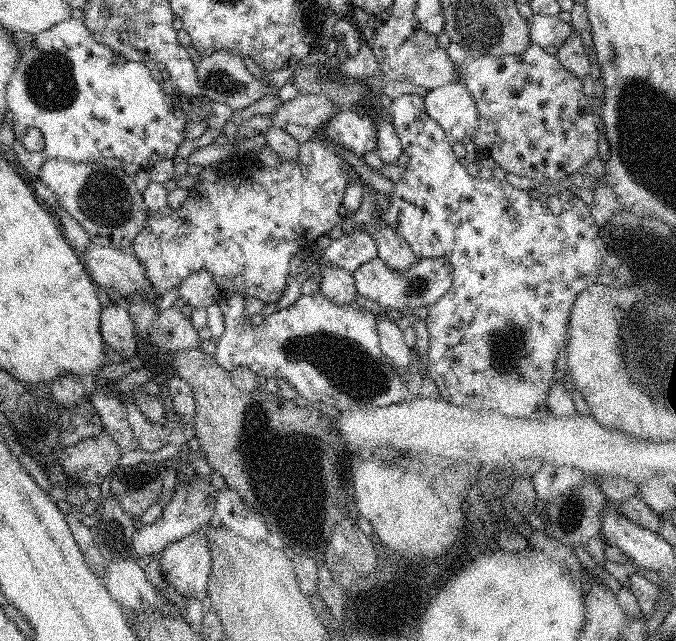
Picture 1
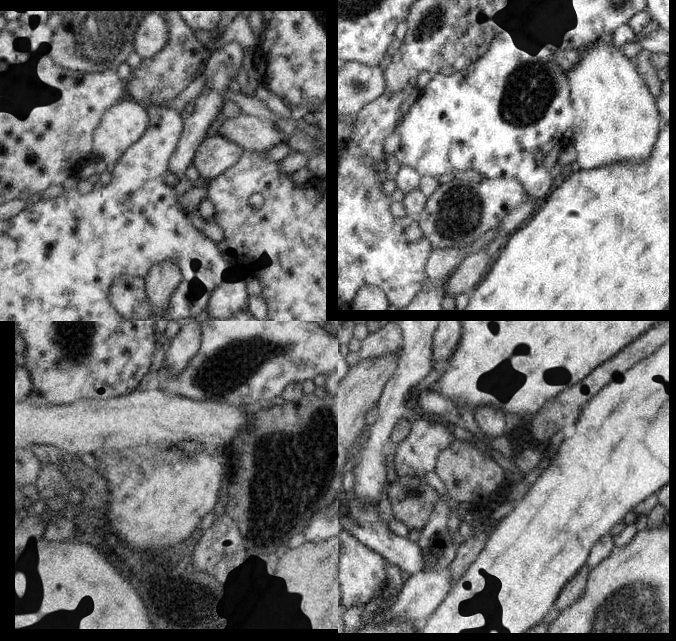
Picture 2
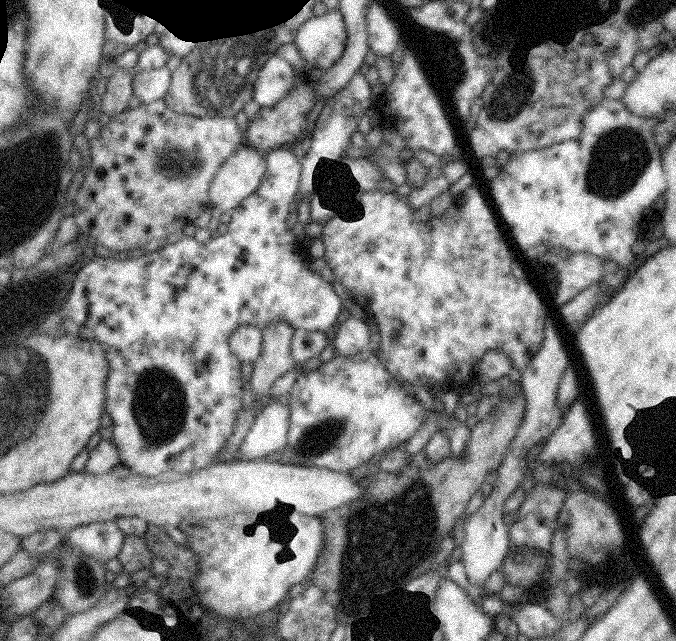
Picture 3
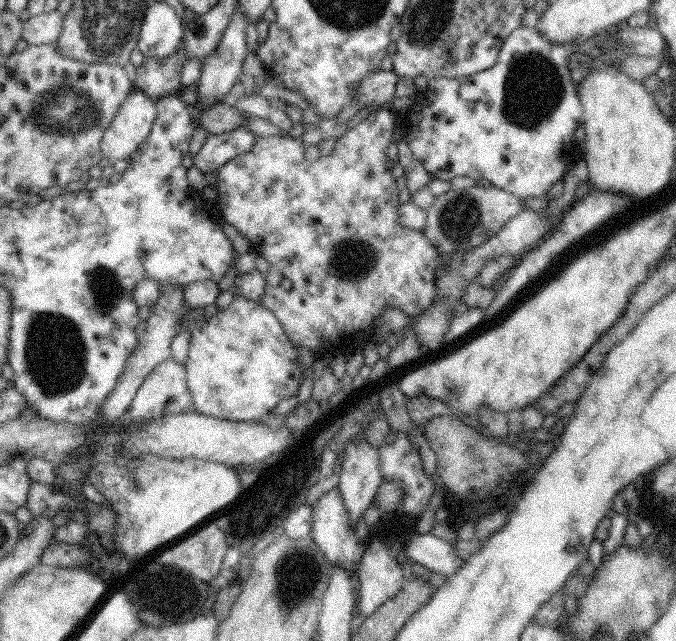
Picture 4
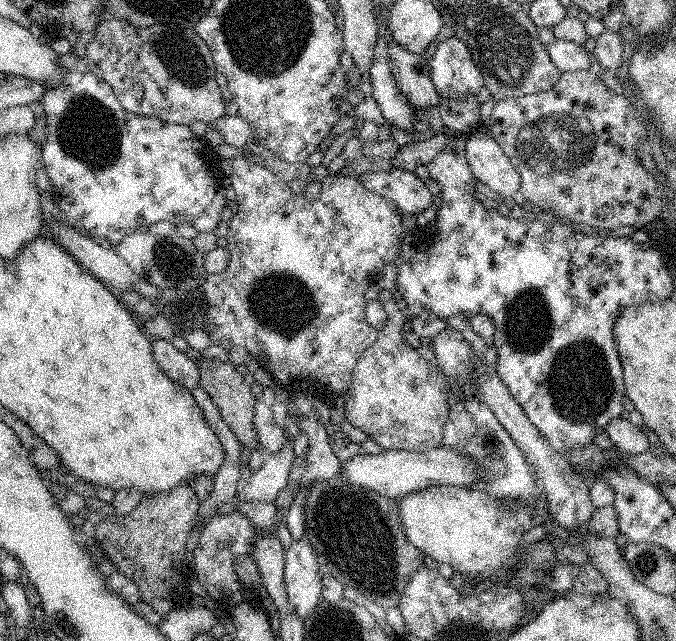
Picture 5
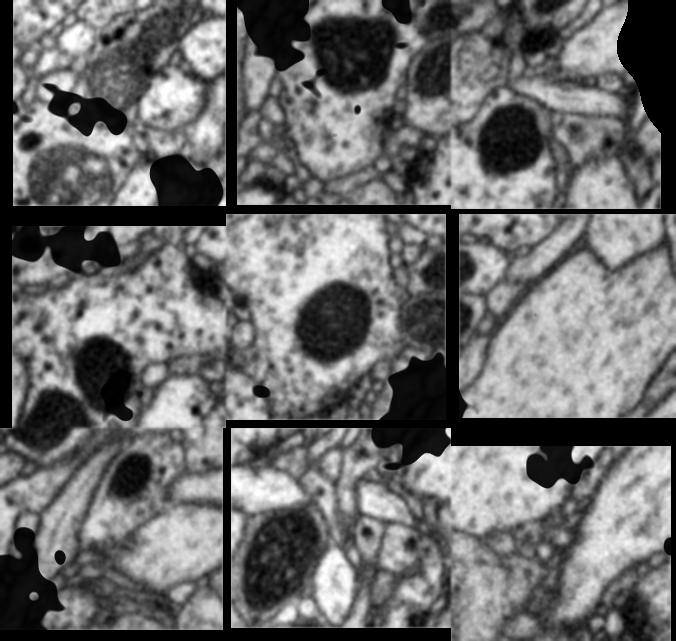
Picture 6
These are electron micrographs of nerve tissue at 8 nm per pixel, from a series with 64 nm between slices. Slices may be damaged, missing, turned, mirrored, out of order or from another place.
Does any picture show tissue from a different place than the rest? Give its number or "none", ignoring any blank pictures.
none

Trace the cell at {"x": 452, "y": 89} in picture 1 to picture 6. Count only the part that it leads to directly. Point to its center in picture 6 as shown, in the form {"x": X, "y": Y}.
{"x": 137, "y": 197}

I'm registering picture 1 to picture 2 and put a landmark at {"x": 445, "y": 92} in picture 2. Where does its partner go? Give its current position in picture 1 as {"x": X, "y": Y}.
{"x": 130, "y": 81}

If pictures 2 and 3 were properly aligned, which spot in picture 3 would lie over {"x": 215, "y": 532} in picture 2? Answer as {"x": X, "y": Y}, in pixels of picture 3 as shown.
{"x": 304, "y": 602}

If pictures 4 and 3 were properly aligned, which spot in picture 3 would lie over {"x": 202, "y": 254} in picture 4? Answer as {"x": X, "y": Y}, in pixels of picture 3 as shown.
{"x": 309, "y": 307}

